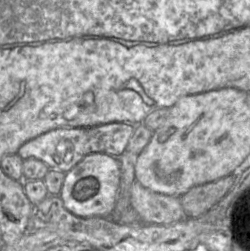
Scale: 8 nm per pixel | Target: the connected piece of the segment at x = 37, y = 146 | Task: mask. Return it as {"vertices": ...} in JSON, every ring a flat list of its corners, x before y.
{"vertices":[[114,122,95,127,63,127,48,131,24,143,17,155,23,160,35,158,44,162,50,169,69,172,85,156,91,153,104,153,113,157,121,157,136,125]]}

